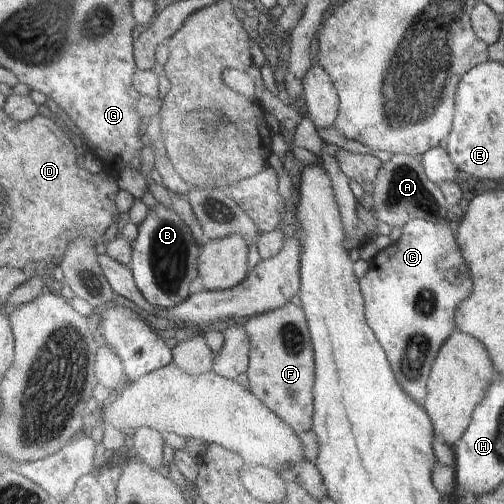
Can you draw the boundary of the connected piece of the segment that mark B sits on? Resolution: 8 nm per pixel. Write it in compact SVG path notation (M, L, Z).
M157 204L149 208L145 222L139 224L138 236L131 244L132 264L128 268L133 270L137 287L149 304L169 309L192 296L189 286L200 277L200 242L193 236L185 218L171 205Z

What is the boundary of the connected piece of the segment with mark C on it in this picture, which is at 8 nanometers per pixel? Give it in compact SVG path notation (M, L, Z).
M449 218L441 221L427 221L424 219L411 220L402 226L402 235L396 243L391 243L387 248L379 252L369 261L368 271L360 279L361 292L365 298L365 312L368 320L369 327L376 333L377 339L380 341L381 347L388 354L389 361L391 362L393 371L396 373L397 380L404 386L405 390L409 392L409 396L413 400L417 400L417 404L424 406L428 399L428 383L432 375L433 364L436 363L437 354L444 348L445 342L449 340L449 336L456 332L456 314L457 308L460 307L465 300L469 300L474 292L474 285L472 280L472 269L469 268L461 248L455 240L455 232L449 228Z

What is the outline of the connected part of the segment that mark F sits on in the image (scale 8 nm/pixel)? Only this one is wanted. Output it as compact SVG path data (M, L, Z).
M295 304L265 312L242 322L249 344L250 364L246 373L250 391L269 409L289 422L297 432L313 428L313 388L315 388L315 352L304 309Z

